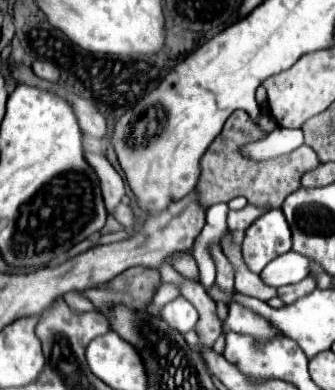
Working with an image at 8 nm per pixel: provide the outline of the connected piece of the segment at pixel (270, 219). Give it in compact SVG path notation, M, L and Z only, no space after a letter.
M280 208L268 210L248 228L242 244L246 266L260 274L262 268L292 248L288 222Z

